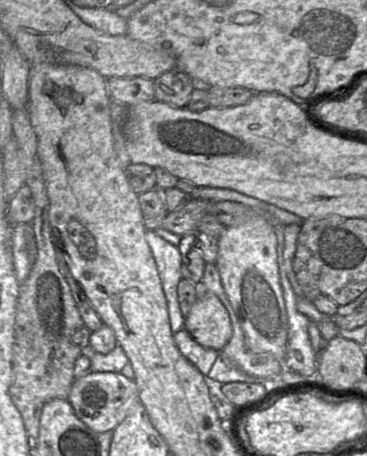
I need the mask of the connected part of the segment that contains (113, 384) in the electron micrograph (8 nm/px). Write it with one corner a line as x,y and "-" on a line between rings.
89,371
76,378
71,386
67,401
75,415
92,431
101,433
113,431
139,401
138,390
134,380
119,373

